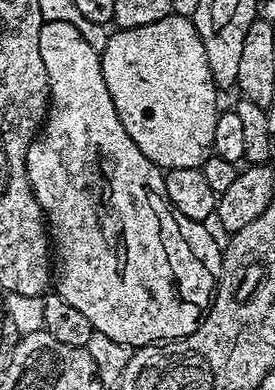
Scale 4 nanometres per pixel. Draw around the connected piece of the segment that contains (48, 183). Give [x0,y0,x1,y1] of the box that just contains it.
[27,21,223,349]

